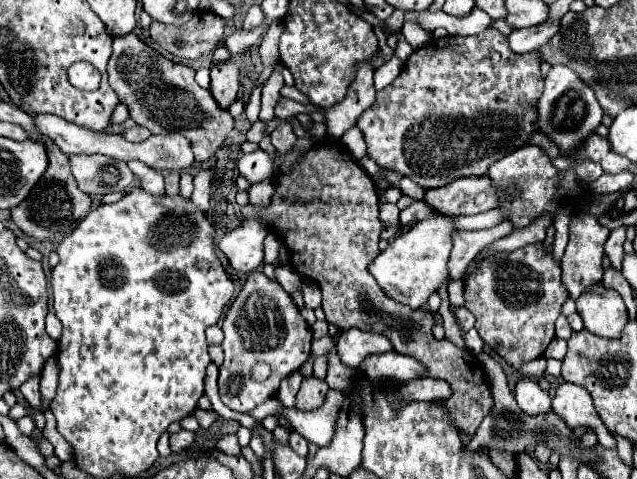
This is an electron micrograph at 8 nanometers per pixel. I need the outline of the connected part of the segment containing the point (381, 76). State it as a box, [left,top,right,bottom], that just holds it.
[374,55,403,90]

